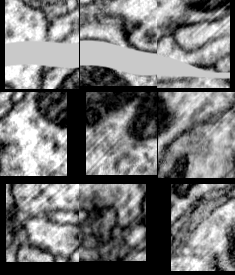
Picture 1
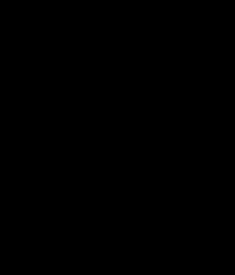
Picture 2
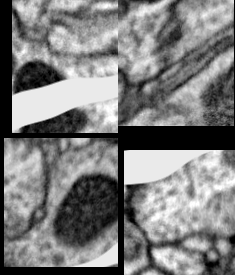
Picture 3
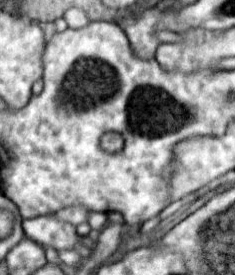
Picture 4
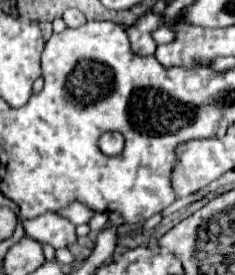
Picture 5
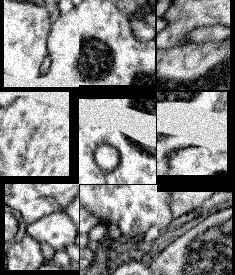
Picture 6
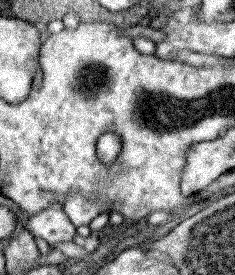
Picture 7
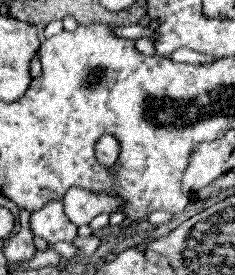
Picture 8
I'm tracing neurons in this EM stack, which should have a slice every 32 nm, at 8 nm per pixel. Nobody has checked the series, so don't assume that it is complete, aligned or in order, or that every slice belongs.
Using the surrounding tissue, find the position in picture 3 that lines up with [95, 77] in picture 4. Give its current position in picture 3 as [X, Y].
[96, 197]

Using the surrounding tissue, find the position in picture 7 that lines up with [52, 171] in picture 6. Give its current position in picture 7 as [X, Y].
[65, 168]

